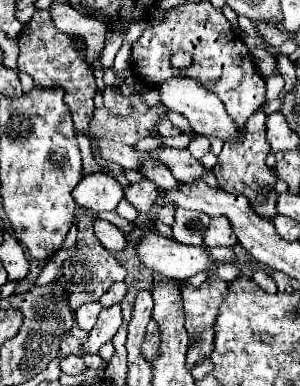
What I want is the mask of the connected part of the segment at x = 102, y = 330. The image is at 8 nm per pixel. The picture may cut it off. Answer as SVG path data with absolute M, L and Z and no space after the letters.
M112 305L112 307L104 307L94 329L88 333L88 341L84 343L84 351L88 353L98 353L98 349L112 341L114 333L118 331L118 327L122 325L122 307L120 305Z

